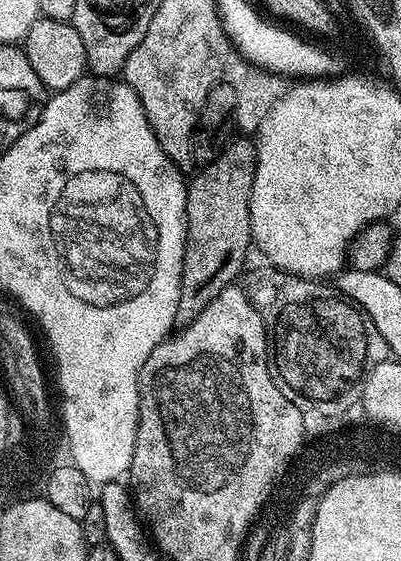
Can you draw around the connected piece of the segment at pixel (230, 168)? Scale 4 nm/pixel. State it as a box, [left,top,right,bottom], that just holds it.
[177,142,251,327]

